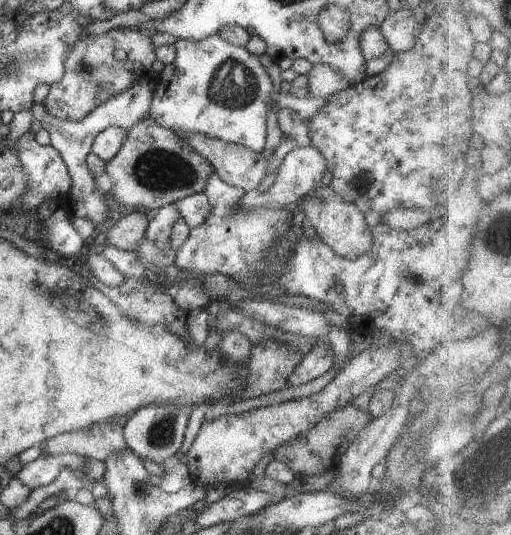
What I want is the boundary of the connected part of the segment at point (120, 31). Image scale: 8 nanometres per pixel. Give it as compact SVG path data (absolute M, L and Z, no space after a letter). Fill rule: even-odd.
M119 26L99 35L89 34L66 53L64 76L50 85L42 104L53 117L81 121L102 103L151 77L155 60L156 48L151 37L133 26Z

